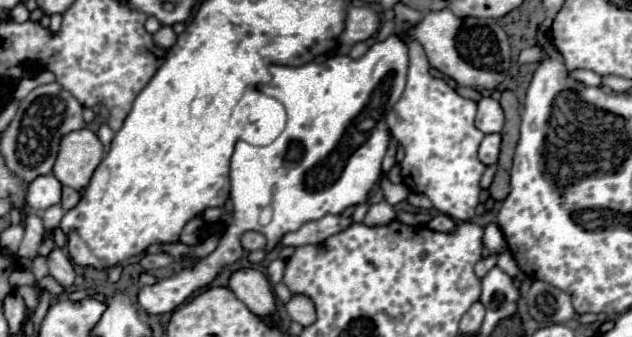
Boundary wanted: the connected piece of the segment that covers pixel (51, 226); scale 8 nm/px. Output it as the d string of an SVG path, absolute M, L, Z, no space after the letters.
M52 205L46 211L42 211L42 223L44 223L44 237L48 237L60 223L60 219L64 217L64 209L62 205Z

